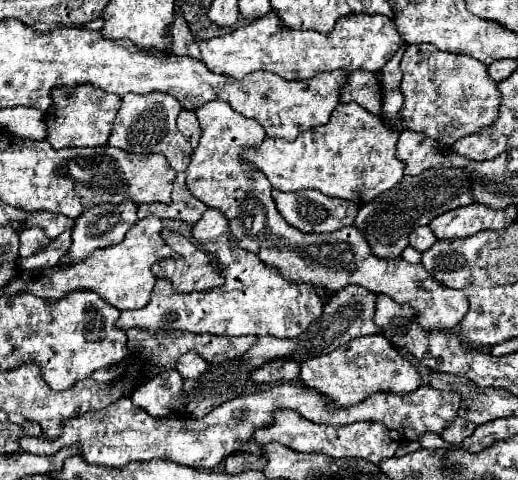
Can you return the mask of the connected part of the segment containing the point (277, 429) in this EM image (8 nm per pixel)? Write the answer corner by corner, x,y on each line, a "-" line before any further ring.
277,410
273,414
273,422
269,426
259,428
255,434
255,442
259,446
265,446
269,442
279,442
287,448
293,448
297,452
317,452
331,458
363,458
367,462
381,462
395,454
399,448
399,434
389,430
381,422
359,422
359,424
347,424
347,426
325,426
305,420
301,414
291,410

